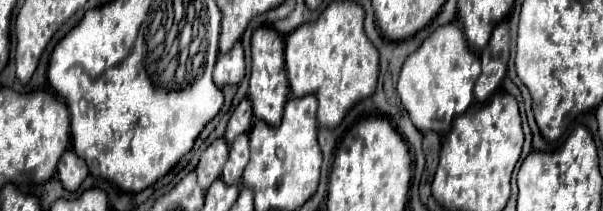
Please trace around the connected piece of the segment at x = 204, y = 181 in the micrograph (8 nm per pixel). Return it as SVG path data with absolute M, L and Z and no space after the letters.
M217 138L199 158L197 164L197 176L199 176L199 186L201 190L207 190L219 176L221 176L221 168L227 160L229 154L229 146L225 142L225 138Z

